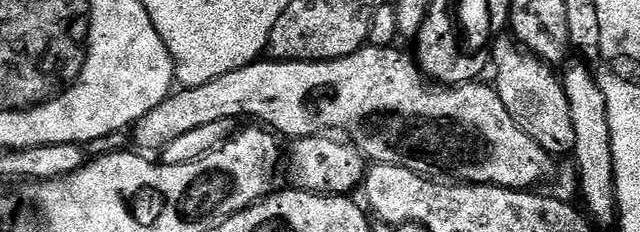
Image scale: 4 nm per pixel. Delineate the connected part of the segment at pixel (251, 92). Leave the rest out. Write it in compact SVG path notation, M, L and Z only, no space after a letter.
M368 43L365 44L363 49L354 51L354 55L346 55L342 59L334 59L333 61L273 61L271 59L257 59L238 71L218 75L218 79L214 79L210 83L202 83L198 87L181 88L179 90L181 93L179 91L173 92L162 103L158 103L158 107L154 107L154 111L142 115L142 119L136 122L131 130L131 133L133 132L132 137L136 140L137 146L135 145L135 148L140 151L148 151L144 149L162 151L166 147L166 143L174 143L174 139L179 139L181 135L187 135L189 131L194 131L198 127L204 126L205 123L218 123L218 119L257 117L260 120L257 122L271 127L277 134L283 135L285 133L288 139L315 137L325 131L332 131L328 129L341 129L342 132L349 133L349 135L344 135L350 138L351 144L355 145L369 162L378 165L406 167L418 175L433 179L451 179L453 182L465 185L497 185L503 189L528 191L539 186L536 185L539 181L544 181L551 175L552 161L554 161L553 154L548 153L542 147L538 147L538 143L534 143L534 139L530 139L530 135L526 135L526 131L522 131L522 127L518 127L518 123L514 123L514 119L510 119L510 111L506 111L502 99L496 94L495 88L491 84L473 83L470 85L453 85L451 87L437 85L420 72L420 66L417 65L416 58L411 52L403 53L402 50L396 48Z

